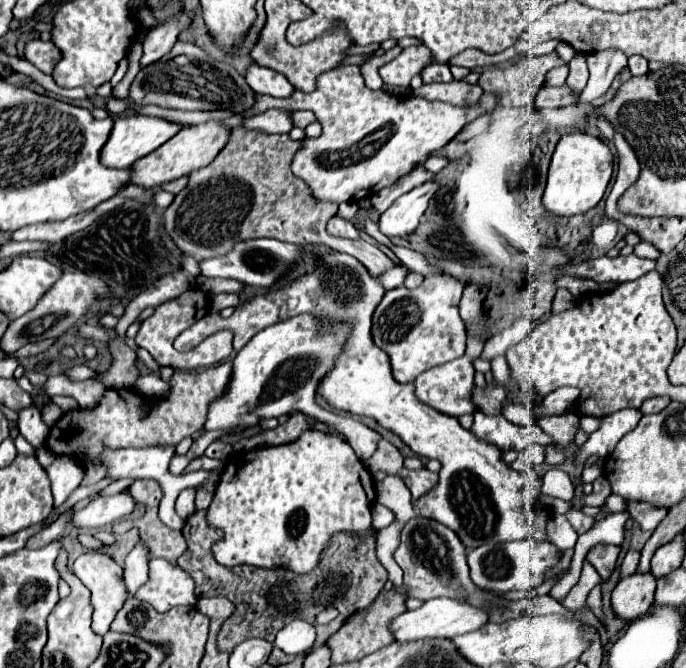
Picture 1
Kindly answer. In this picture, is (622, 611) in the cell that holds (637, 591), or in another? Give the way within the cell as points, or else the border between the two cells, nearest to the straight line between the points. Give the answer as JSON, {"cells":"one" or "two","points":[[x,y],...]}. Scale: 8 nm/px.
{"cells":"one","points":[[626,599]]}

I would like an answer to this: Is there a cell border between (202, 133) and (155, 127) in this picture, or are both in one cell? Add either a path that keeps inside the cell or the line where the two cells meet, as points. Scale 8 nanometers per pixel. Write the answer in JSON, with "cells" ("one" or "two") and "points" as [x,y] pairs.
{"cells":"two","points":[[132,168],[133,164],[136,164],[140,159],[151,155],[151,152],[158,151],[163,144],[174,138],[185,126]]}

